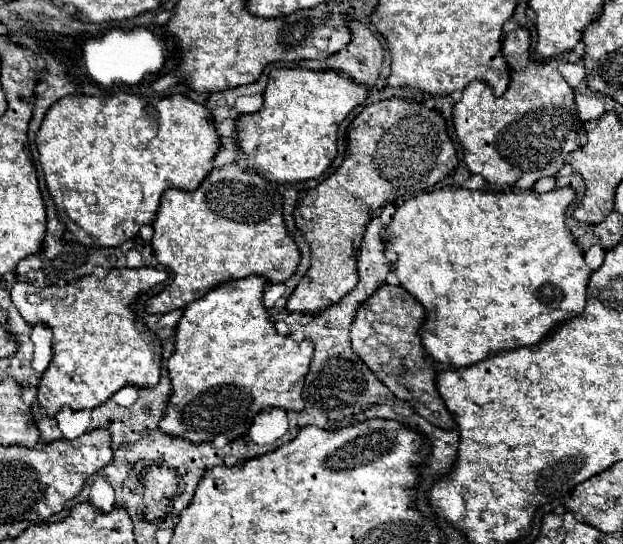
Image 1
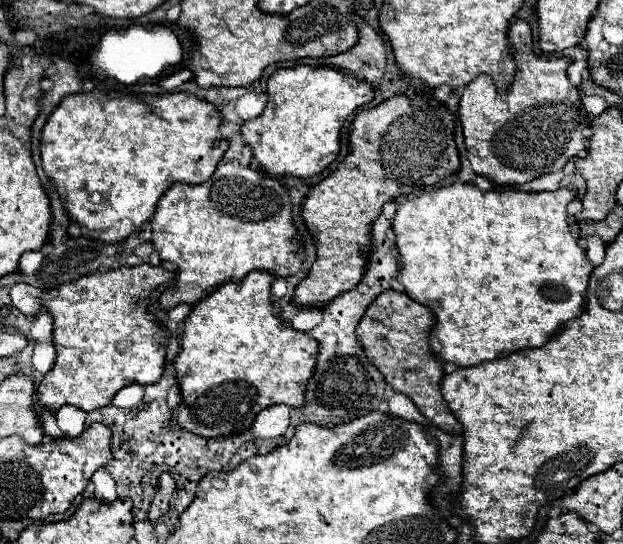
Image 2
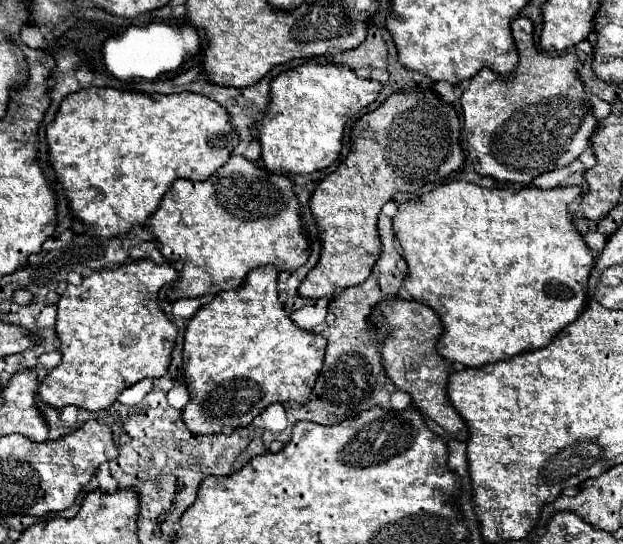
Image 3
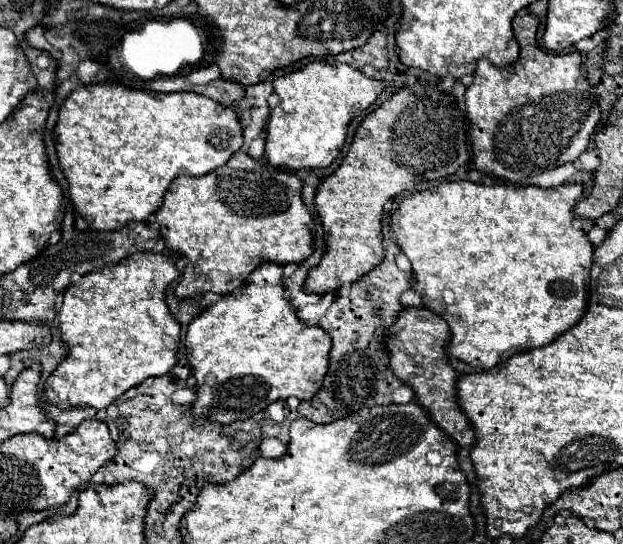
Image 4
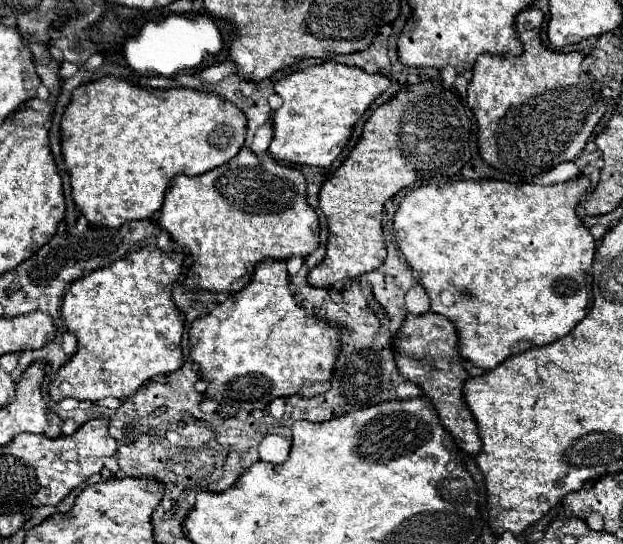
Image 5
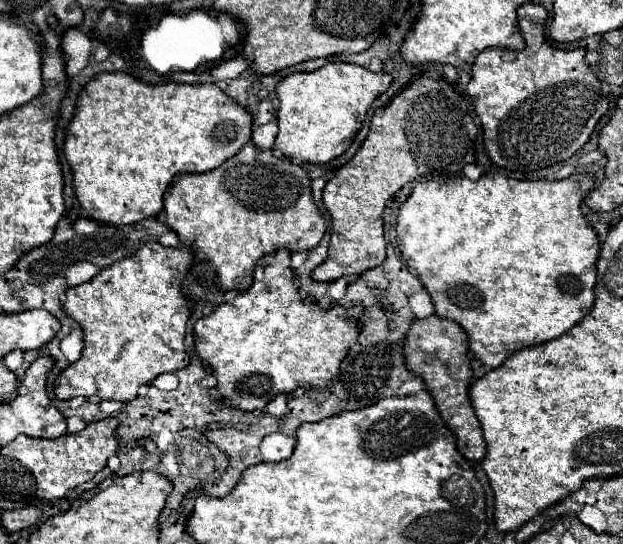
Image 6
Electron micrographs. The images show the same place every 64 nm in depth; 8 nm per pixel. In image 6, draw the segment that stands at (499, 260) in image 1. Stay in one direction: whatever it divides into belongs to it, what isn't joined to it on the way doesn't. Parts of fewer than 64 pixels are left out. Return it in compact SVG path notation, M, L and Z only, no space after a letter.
M492 172L480 176L474 182L466 176L450 178L444 182L422 180L414 186L408 200L400 206L398 226L396 226L396 242L398 242L402 258L406 260L406 264L410 268L414 268L418 272L418 278L422 280L424 288L428 290L430 298L436 306L436 314L442 318L454 320L456 324L460 324L468 332L470 352L482 364L486 364L490 368L498 368L512 352L524 348L524 346L542 344L542 342L548 342L548 340L562 336L564 332L568 332L574 324L578 324L592 310L594 300L596 300L596 294L592 290L596 284L596 260L600 254L600 242L598 242L594 228L584 218L584 214L580 210L580 202L594 188L594 182L596 180L590 174L572 174L572 176L562 178L562 180L516 180L516 178L508 178L508 176L492 174Z

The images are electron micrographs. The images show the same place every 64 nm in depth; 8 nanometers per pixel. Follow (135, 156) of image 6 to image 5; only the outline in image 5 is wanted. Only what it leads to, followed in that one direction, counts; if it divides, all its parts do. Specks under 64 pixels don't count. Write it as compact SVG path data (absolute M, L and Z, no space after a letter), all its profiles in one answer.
M102 76L100 80L94 80L94 82L88 82L80 88L74 90L72 94L72 102L68 104L66 112L64 112L64 118L62 118L62 156L64 156L64 164L68 168L68 174L70 174L70 182L72 182L72 198L74 202L82 208L82 214L88 218L90 224L94 226L110 226L110 228L118 228L122 226L124 222L132 222L132 220L144 220L144 218L150 218L154 212L158 212L162 208L162 198L164 198L164 192L170 184L170 180L176 176L176 174L190 174L190 176L196 176L196 174L204 174L224 162L228 162L230 158L234 158L238 154L238 150L244 146L244 140L246 140L246 116L242 110L238 110L238 106L234 106L232 102L220 98L216 92L204 92L204 90L192 90L192 88L166 88L166 90L152 90L152 88L140 88L124 78L116 78L116 76Z

